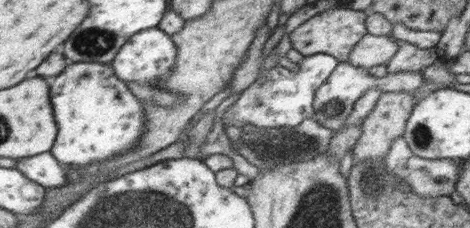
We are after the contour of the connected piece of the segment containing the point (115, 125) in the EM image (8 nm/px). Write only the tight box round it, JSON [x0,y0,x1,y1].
[49,63,145,166]

